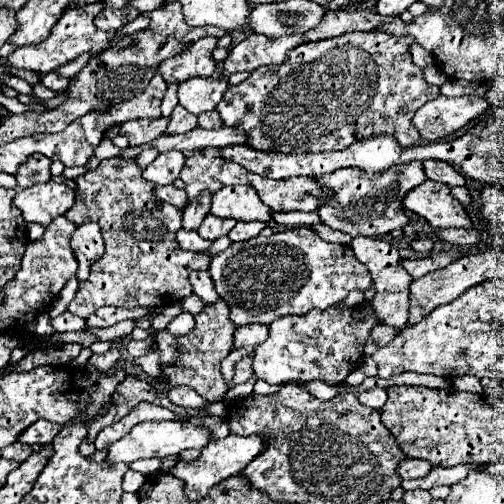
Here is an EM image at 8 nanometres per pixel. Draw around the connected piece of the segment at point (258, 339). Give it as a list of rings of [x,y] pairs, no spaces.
[[[248,324],[240,326],[234,334],[234,348],[244,348],[244,346],[258,346],[268,338],[268,326],[264,324]]]

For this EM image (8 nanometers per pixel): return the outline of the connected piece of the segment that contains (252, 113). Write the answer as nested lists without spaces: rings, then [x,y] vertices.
[[[352,32],[352,34],[344,34],[338,38],[328,38],[328,40],[318,40],[318,42],[308,42],[302,44],[298,48],[294,48],[284,64],[278,66],[262,66],[252,70],[252,74],[236,84],[236,86],[228,86],[226,94],[222,96],[220,104],[216,106],[216,112],[220,114],[220,118],[224,120],[224,124],[240,128],[244,132],[248,132],[250,136],[250,146],[254,150],[262,150],[262,152],[284,152],[284,154],[306,154],[306,152],[324,152],[324,150],[344,150],[348,148],[352,142],[362,140],[362,138],[370,138],[370,136],[378,136],[378,134],[392,134],[400,146],[414,146],[420,140],[418,130],[412,124],[412,116],[416,112],[416,108],[420,108],[424,102],[436,98],[440,94],[438,86],[432,86],[424,80],[422,70],[412,62],[412,56],[408,52],[408,46],[412,44],[412,36],[392,36],[386,32]]]

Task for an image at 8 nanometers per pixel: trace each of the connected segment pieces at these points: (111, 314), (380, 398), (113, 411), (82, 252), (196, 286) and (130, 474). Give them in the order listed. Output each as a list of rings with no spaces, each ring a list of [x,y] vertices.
[[[104,306],[104,308],[98,308],[86,320],[86,324],[96,326],[96,328],[106,328],[106,326],[114,326],[120,320],[126,320],[126,318],[142,318],[148,312],[150,310],[124,310],[124,308],[116,308],[116,306]]]
[[[374,388],[374,390],[362,392],[362,394],[358,396],[358,400],[360,400],[364,406],[370,406],[370,408],[374,408],[374,410],[380,410],[382,404],[386,404],[386,390]]]
[[[126,376],[124,382],[118,384],[116,392],[112,394],[112,404],[104,410],[104,414],[96,416],[96,420],[90,422],[90,434],[88,434],[88,442],[94,442],[98,432],[114,422],[118,422],[120,418],[124,418],[138,402],[154,402],[154,404],[160,404],[164,408],[170,408],[172,412],[180,414],[180,416],[196,416],[196,414],[204,414],[204,410],[186,410],[186,408],[180,408],[176,404],[172,404],[168,400],[168,396],[164,392],[158,392],[152,384],[148,384],[146,380],[140,380],[136,376]]]
[[[96,222],[78,226],[76,232],[72,234],[72,248],[74,248],[74,256],[80,264],[76,278],[78,278],[78,282],[84,282],[90,276],[90,266],[104,252],[104,240],[100,236],[100,226]]]
[[[196,270],[190,276],[190,284],[192,284],[192,292],[196,292],[206,304],[216,302],[220,296],[214,290],[212,284],[212,276],[208,276],[208,270]]]
[[[128,470],[126,476],[124,476],[124,492],[136,492],[136,490],[140,490],[140,484],[144,484],[144,480],[146,480],[144,474]]]

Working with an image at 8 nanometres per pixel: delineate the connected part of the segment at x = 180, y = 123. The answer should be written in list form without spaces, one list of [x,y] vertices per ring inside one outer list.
[[[180,104],[172,110],[166,134],[186,134],[192,128],[198,126],[198,118],[194,114],[190,114],[188,110],[184,110]]]

